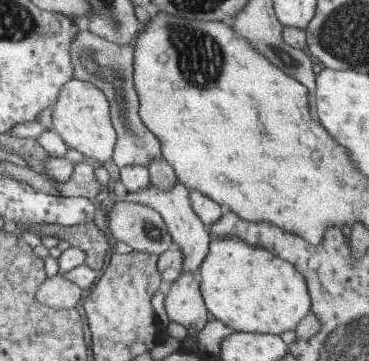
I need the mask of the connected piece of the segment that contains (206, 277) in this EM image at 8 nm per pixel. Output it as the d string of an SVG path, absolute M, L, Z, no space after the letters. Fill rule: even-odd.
M213 238L212 242L210 243L210 252L208 253L206 260L203 261L199 272L202 277L202 294L204 300L206 301L208 311L210 311L217 320L221 320L223 323L226 323L229 327L233 327L233 329L237 330L238 332L268 333L279 336L281 335L281 333L285 333L285 331L296 331L297 324L299 324L299 322L303 322L303 320L305 320L305 317L309 316L309 314L312 313L311 306L313 306L313 303L311 303L308 283L306 281L305 275L303 275L303 272L299 271L297 269L297 266L293 264L293 262L290 262L285 258L279 257L270 250L263 247L249 245L247 241L243 241L238 238Z

